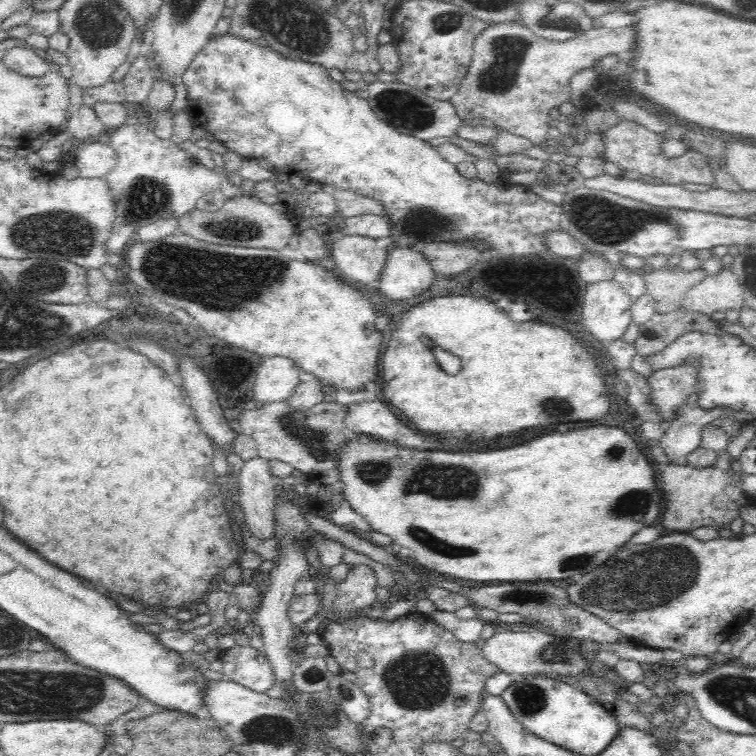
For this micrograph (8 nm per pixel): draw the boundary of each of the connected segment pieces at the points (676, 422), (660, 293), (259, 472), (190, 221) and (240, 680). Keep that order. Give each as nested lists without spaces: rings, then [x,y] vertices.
[[[684,405],[676,409],[664,436],[657,442],[664,450],[670,466],[684,464],[694,450],[701,447],[701,430],[719,416],[731,416],[741,423],[752,420],[748,413],[736,413],[730,407],[706,410],[700,406]]]
[[[669,263],[660,268],[646,268],[642,275],[646,293],[654,299],[656,313],[678,309],[684,295],[707,276],[701,267],[684,271],[681,264],[671,266]]]
[[[251,458],[240,470],[238,503],[244,513],[244,525],[252,537],[264,544],[274,536],[272,508],[276,500],[274,491],[279,486],[265,458]]]
[[[255,196],[233,197],[216,212],[194,209],[179,220],[179,228],[181,234],[209,244],[288,251],[289,241],[300,231],[296,222],[288,220],[287,212],[281,205],[266,205]]]
[[[235,645],[220,653],[221,674],[256,693],[266,693],[275,682],[272,666],[262,652],[252,646]]]

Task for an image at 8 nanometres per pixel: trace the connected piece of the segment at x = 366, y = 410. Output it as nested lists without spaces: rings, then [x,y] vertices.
[[[382,399],[350,404],[343,423],[349,430],[349,435],[361,432],[378,440],[397,442],[406,448],[432,450],[428,446],[432,442],[426,436],[416,434],[412,428],[408,428],[406,424],[402,423]]]

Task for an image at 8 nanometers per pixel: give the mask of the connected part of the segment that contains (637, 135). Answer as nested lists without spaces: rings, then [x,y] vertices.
[[[620,121],[616,126],[609,128],[602,134],[605,151],[604,160],[617,164],[623,171],[638,172],[643,176],[652,176],[655,182],[668,184],[670,186],[711,185],[715,182],[714,171],[709,159],[698,151],[687,151],[684,155],[669,158],[662,154],[662,143],[666,141],[667,135],[654,133],[645,126],[636,122]]]

